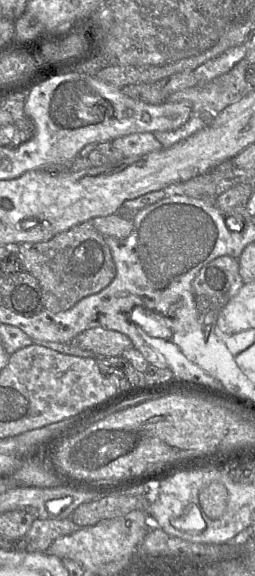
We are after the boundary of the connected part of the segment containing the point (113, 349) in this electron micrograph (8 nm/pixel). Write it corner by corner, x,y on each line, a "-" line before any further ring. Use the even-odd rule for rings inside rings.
101,327
86,330
70,342
73,345
92,351
97,356
121,356
122,353
133,347
131,340
124,334

